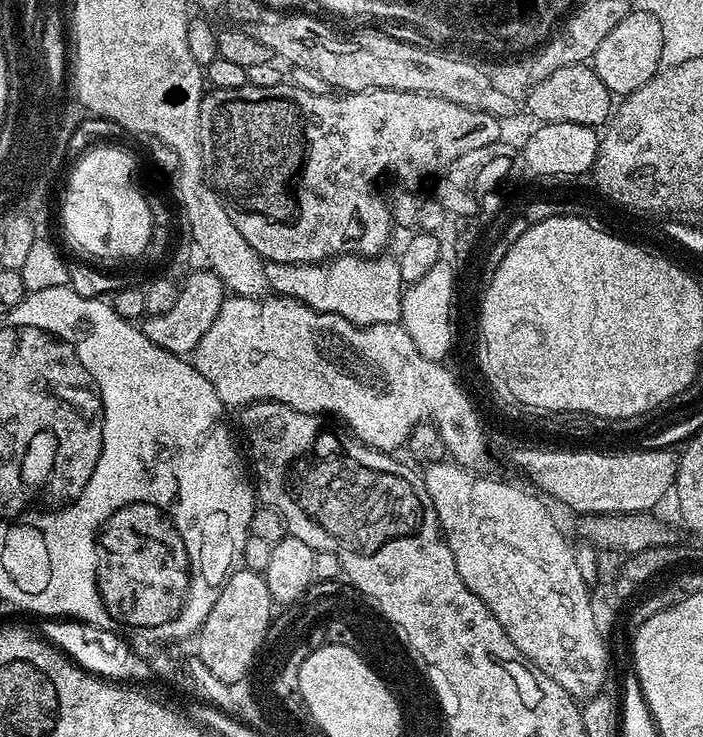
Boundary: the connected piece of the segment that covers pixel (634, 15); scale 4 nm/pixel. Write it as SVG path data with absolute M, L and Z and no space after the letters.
M632 12L606 38L602 41L602 46L590 61L596 69L598 78L612 91L613 97L623 98L630 95L634 90L638 90L646 82L650 82L656 77L656 73L661 71L660 59L662 58L663 28L665 21L656 20L657 13L653 12Z

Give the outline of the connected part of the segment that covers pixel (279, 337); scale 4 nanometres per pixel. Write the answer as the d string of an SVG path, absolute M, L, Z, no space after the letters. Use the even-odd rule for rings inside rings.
M268 294L263 298L257 298L229 295L224 301L222 310L218 310L218 318L214 318L210 330L206 330L206 334L202 334L202 342L198 342L196 349L190 353L190 362L208 379L210 386L214 386L218 398L225 406L232 406L232 404L247 406L257 404L260 400L273 400L299 412L323 414L325 417L327 417L326 415L336 415L362 443L369 444L370 447L377 448L380 452L392 452L395 448L403 449L407 445L409 434L418 425L430 422L442 434L444 447L453 461L462 460L467 461L467 464L477 464L484 457L484 443L481 441L480 428L476 425L476 416L473 415L468 400L464 399L456 384L453 383L452 379L449 379L448 373L440 371L438 362L430 362L430 358L422 358L422 354L418 354L414 342L410 342L410 334L406 334L404 325L399 322L375 324L363 328L361 324L352 324L338 314L326 314L314 310L310 306L306 306L301 300L295 300L293 296Z

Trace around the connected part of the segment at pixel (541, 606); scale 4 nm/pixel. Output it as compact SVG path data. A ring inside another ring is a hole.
M447 459L428 464L425 469L422 475L426 494L430 494L434 502L441 533L454 554L454 564L458 566L458 574L462 574L462 582L466 582L470 592L482 598L490 614L498 618L502 630L506 630L515 648L533 668L545 672L572 696L599 695L609 679L604 675L604 649L593 628L580 575L568 553L568 537L560 533L555 518L543 504L545 501L539 495L531 496L524 489L507 484L507 479L476 475Z

